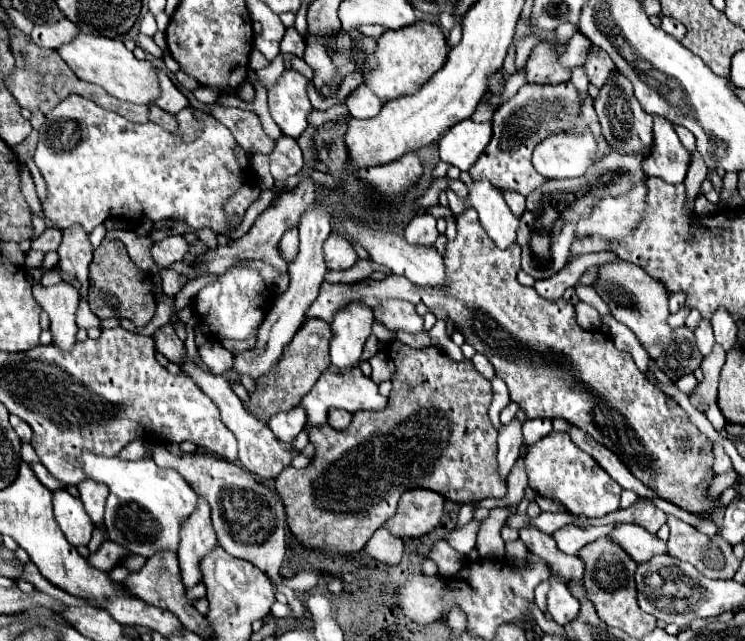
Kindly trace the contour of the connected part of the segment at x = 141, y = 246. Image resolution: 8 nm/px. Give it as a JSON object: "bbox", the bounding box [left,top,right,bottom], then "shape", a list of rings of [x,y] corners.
{"bbox":[105,230,159,274],"shape":[[[114,230],[108,231],[105,238],[109,240],[119,239],[127,249],[131,260],[141,269],[156,274],[159,267],[150,255],[150,248],[153,241],[150,236],[138,236],[132,231]]]}

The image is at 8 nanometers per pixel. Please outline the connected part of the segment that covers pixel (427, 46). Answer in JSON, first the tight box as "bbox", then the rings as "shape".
{"bbox":[365,21,447,101],"shape":[[[417,21],[409,27],[389,29],[377,41],[377,71],[365,73],[365,85],[381,99],[391,101],[401,95],[415,93],[437,73],[447,61],[447,45],[441,29],[429,21]]]}

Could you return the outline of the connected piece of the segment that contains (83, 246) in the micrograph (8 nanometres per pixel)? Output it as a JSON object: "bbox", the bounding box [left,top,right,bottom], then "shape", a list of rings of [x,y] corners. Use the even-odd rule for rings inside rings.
{"bbox":[57,225,93,289],"shape":[[[73,225],[63,229],[63,241],[57,249],[59,253],[59,267],[71,275],[77,277],[83,287],[87,289],[87,267],[93,259],[93,249],[89,243],[89,233],[81,225]]]}

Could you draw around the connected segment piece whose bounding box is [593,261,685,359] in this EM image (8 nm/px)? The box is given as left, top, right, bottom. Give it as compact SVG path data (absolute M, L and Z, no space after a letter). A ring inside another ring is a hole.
M627 261L597 265L597 281L593 283L593 287L597 289L597 295L609 305L611 315L637 335L637 339L653 359L659 357L663 349L669 345L671 333L673 333L673 329L665 323L669 317L669 311L674 314L685 306L685 294L675 293L669 297L659 281L647 277L643 269ZM667 299L669 299L669 309L667 309Z

